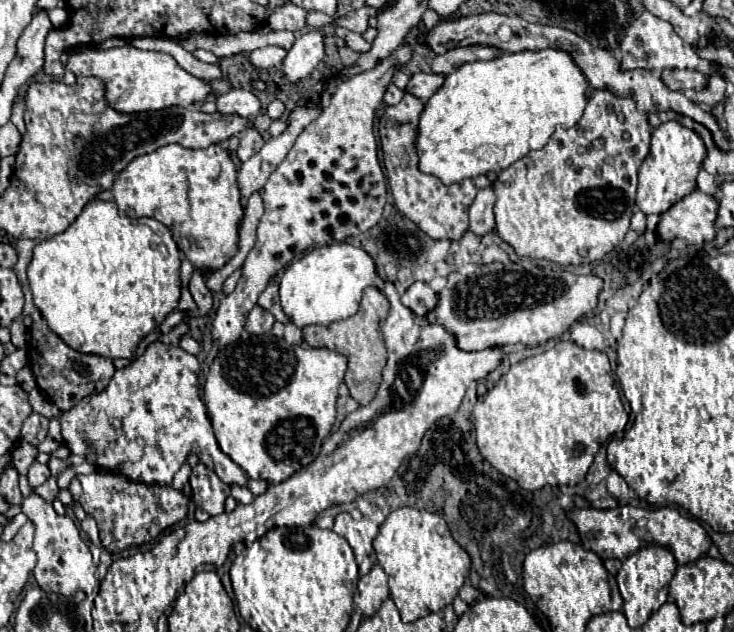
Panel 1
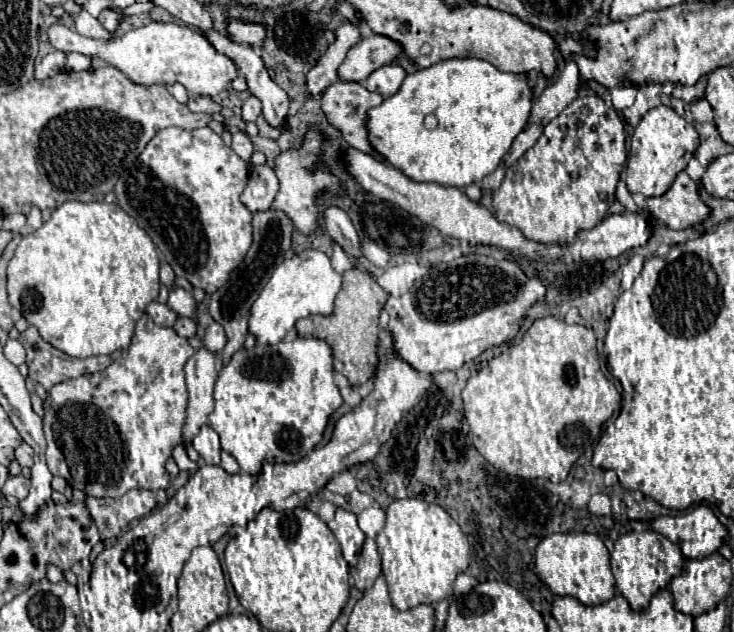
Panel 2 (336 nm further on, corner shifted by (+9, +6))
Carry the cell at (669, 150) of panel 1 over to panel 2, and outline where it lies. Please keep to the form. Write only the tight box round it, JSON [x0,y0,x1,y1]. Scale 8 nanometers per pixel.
[626,106,698,198]

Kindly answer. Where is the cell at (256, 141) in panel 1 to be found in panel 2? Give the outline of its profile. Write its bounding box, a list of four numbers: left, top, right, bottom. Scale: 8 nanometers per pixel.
[242,96,262,122]

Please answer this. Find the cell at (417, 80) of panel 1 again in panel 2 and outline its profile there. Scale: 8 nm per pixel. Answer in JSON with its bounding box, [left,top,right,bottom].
[366,64,406,98]

